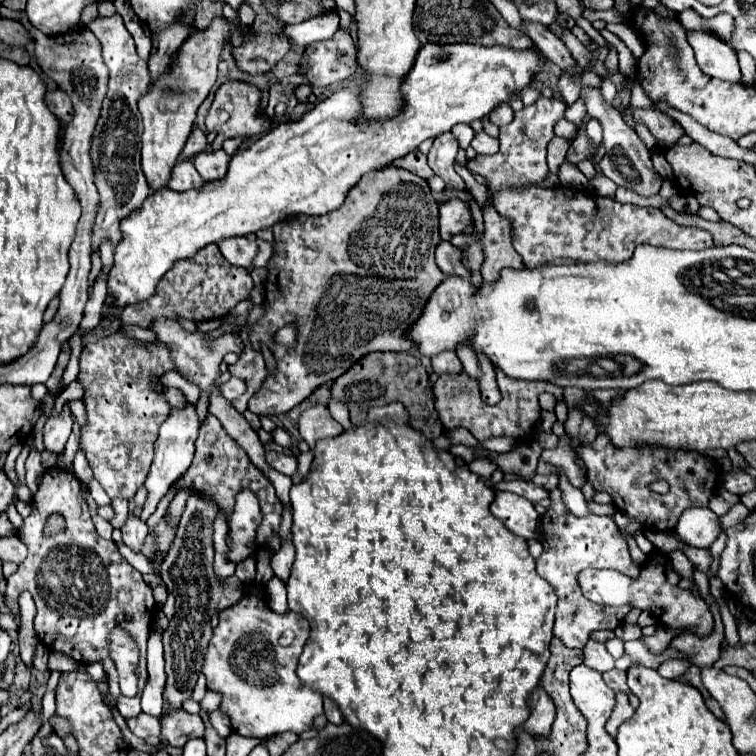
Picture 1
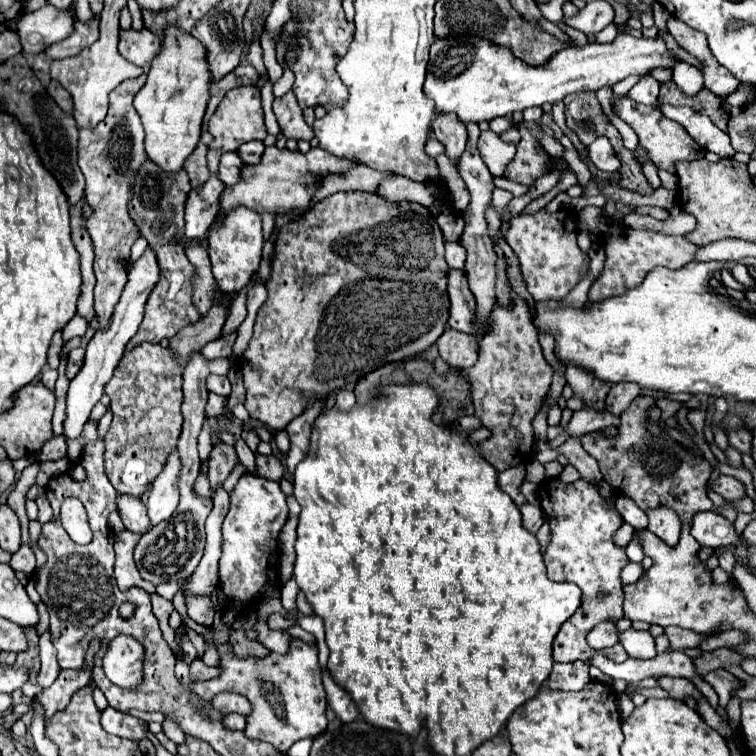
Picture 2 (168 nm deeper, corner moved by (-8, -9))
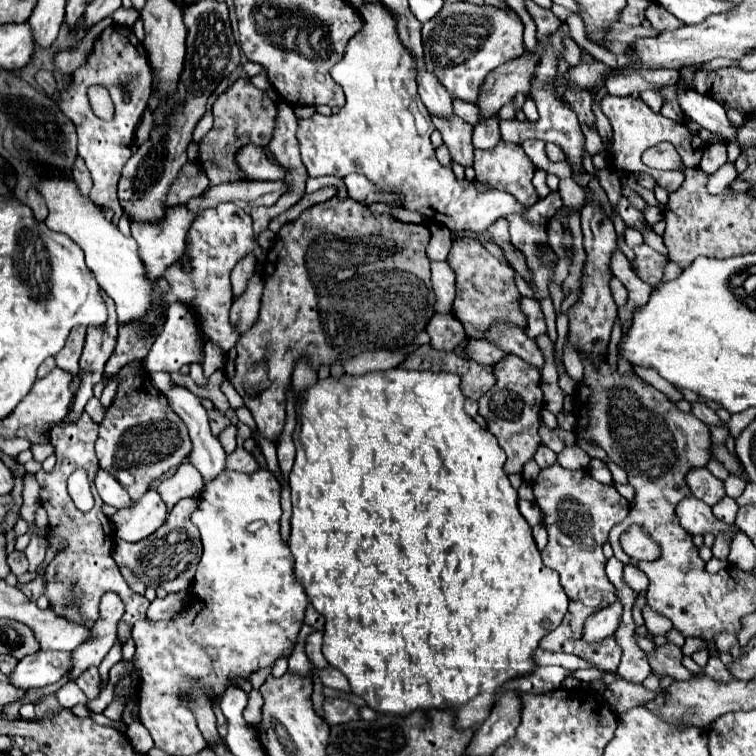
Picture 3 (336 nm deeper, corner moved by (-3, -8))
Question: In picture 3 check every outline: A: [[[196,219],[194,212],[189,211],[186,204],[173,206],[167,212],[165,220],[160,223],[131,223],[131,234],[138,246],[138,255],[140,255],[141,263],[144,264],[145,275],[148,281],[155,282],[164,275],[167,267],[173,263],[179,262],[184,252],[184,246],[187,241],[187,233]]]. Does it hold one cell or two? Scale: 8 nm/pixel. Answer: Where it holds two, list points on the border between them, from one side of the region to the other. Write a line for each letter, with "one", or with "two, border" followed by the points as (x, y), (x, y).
A: one

